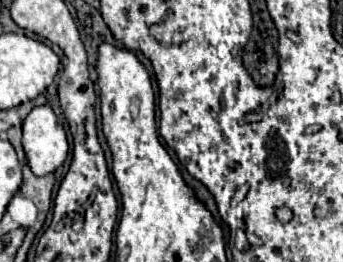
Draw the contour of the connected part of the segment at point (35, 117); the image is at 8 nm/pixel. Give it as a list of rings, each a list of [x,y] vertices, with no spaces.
[[[37,106],[23,122],[23,150],[35,176],[53,174],[67,158],[67,134],[51,106]]]

